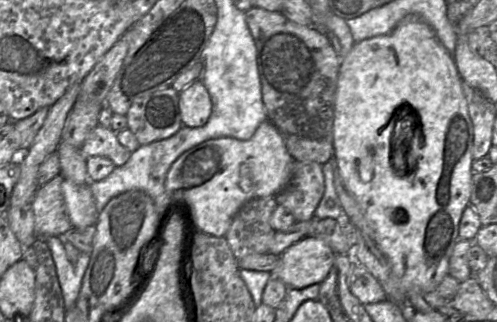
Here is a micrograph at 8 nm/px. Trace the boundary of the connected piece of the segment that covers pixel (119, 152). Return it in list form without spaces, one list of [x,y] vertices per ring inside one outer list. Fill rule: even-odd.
[[[97,125],[89,133],[80,151],[84,159],[104,156],[116,167],[124,165],[131,156],[131,152],[118,141],[116,132],[101,125]]]

